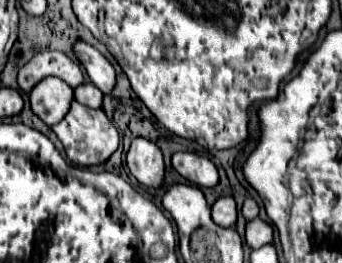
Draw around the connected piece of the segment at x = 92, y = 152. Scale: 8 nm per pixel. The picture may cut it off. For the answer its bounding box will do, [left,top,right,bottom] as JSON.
[53,101,119,167]

